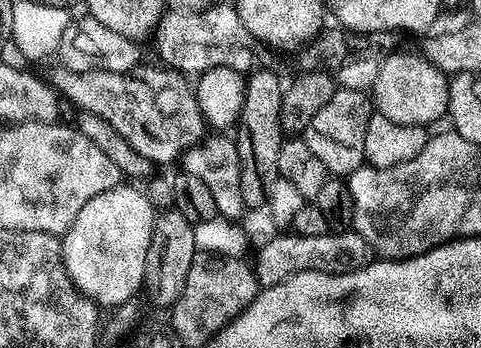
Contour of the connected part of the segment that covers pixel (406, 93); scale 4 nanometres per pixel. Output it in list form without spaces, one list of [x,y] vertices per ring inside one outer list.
[[[391,53],[380,65],[378,62],[373,77],[373,105],[378,113],[393,123],[427,127],[430,121],[446,114],[448,84],[448,74],[433,67],[422,56],[406,57],[403,53]]]

